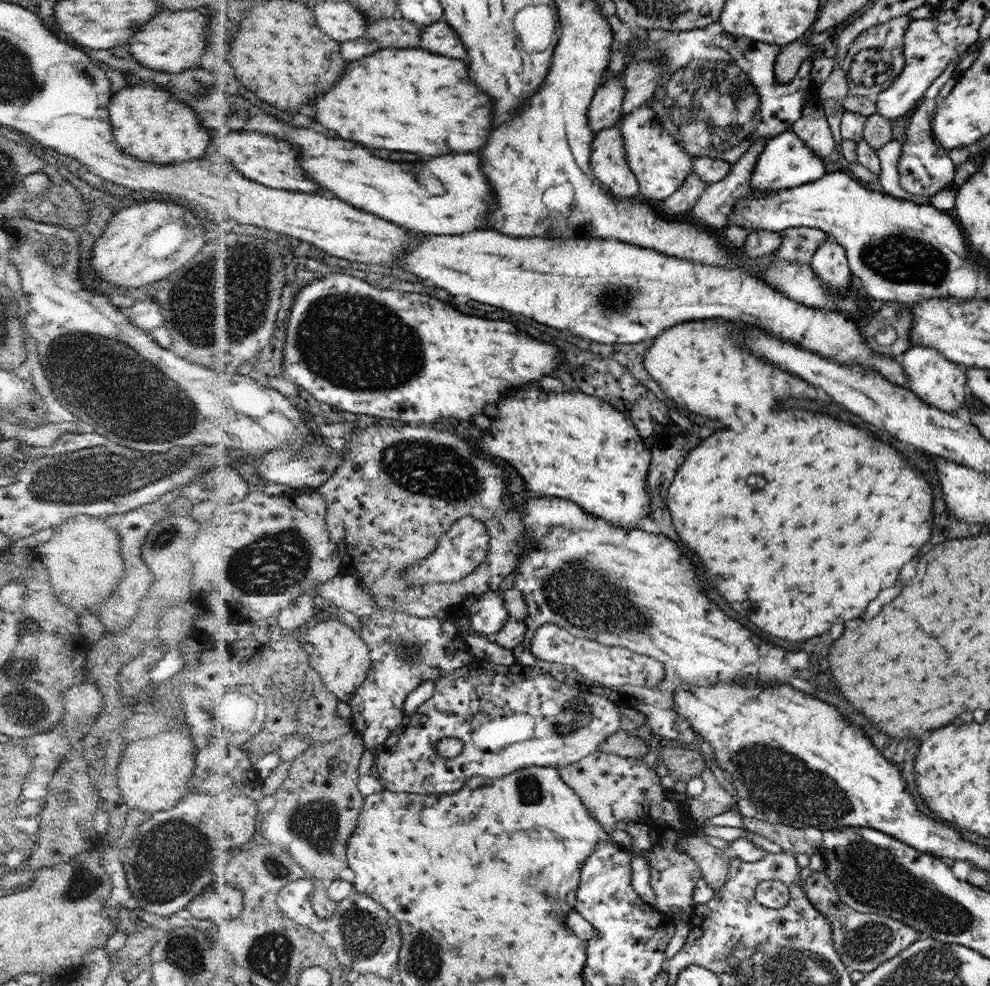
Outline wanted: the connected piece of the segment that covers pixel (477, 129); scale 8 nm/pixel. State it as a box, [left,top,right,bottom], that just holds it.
[312,48,492,156]

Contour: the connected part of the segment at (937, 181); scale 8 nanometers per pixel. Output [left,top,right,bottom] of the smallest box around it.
[898,53,966,199]

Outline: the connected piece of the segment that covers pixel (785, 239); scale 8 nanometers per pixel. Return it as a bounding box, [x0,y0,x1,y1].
[771,227,829,264]

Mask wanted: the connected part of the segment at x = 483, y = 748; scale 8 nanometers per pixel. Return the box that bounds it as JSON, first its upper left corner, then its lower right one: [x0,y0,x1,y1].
[375,660,621,795]

